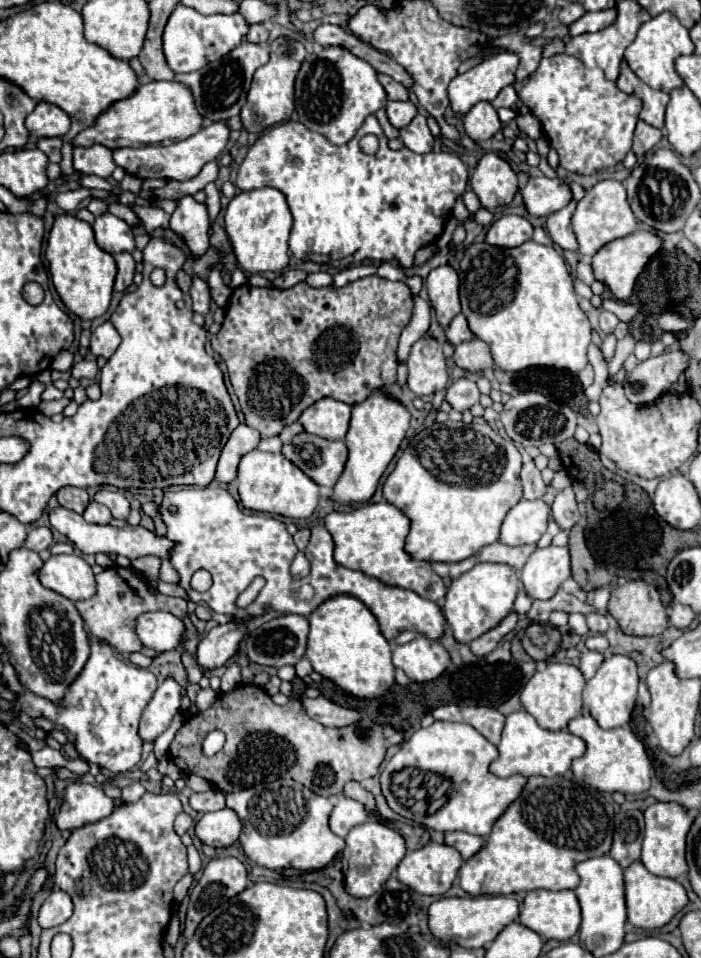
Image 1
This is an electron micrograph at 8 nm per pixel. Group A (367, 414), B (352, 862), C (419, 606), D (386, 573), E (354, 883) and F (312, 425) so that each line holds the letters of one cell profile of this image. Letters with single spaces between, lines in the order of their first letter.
A
B E
C
D
F

